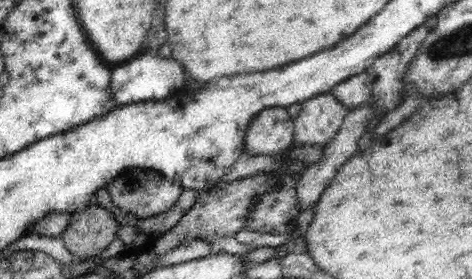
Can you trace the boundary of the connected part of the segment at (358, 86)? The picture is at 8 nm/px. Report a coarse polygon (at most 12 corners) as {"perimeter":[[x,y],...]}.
{"perimeter":[[366,71],[329,92],[351,110],[372,99]]}

